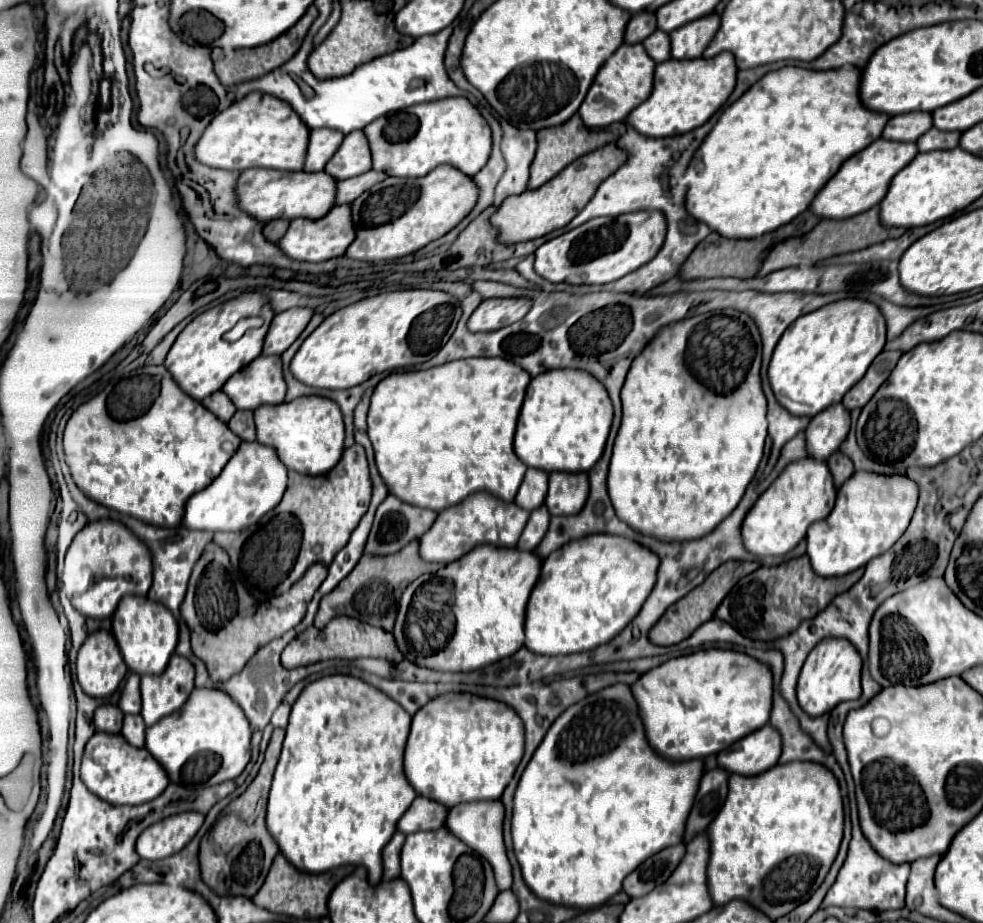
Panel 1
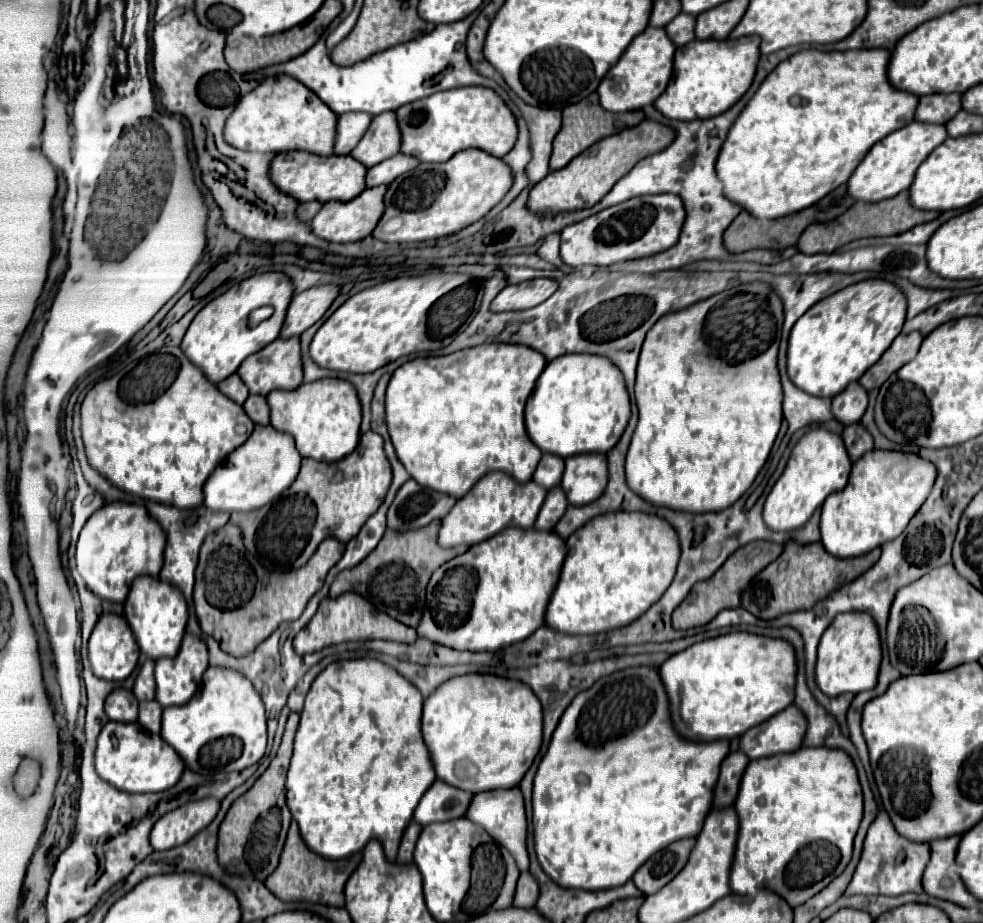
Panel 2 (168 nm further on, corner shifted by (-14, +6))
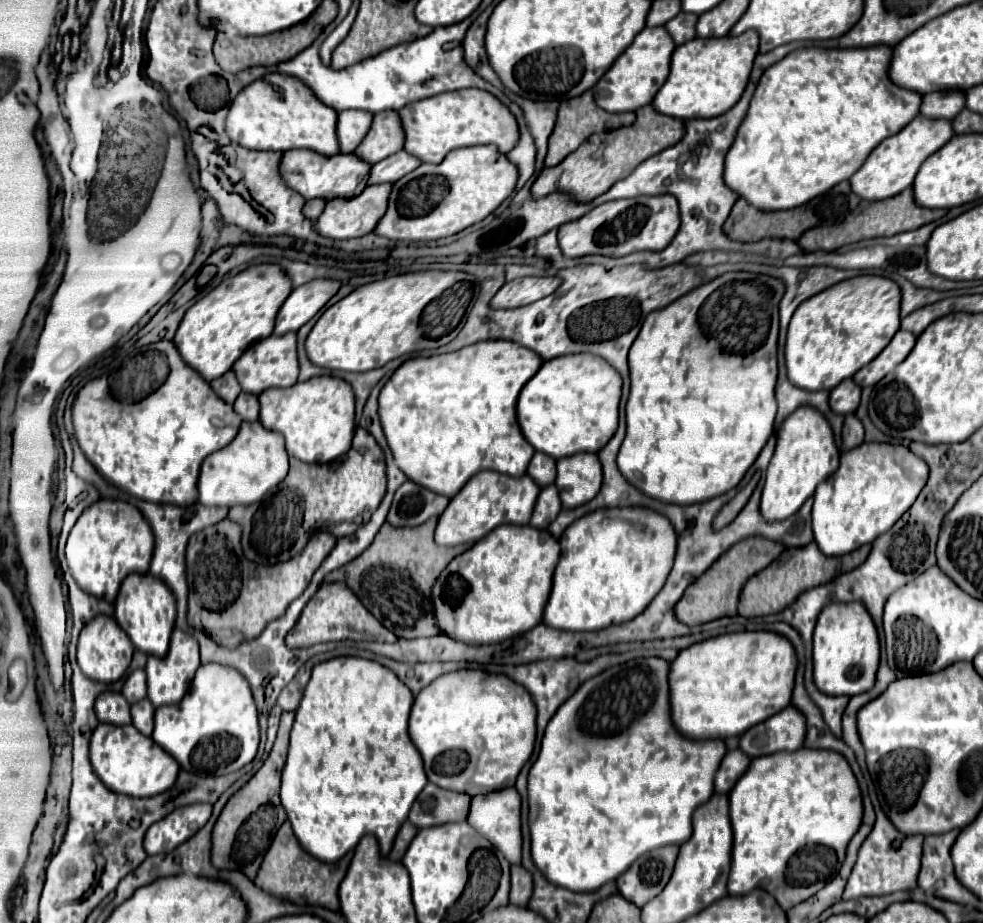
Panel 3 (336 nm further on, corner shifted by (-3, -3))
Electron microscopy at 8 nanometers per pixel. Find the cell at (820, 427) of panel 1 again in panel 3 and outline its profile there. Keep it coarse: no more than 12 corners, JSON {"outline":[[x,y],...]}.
{"outline":[[847,378],[831,390],[833,412],[855,412],[861,388]]}

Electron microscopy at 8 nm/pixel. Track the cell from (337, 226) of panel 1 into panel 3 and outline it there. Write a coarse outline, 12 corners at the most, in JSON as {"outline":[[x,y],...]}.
{"outline":[[393,184],[329,200],[315,228],[343,240],[375,230]]}

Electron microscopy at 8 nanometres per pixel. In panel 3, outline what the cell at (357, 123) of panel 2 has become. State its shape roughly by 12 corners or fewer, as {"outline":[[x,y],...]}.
{"outline":[[365,110],[339,114],[341,154],[355,152],[369,132],[373,114]]}

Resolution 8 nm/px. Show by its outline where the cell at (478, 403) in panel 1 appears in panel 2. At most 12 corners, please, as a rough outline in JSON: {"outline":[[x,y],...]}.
{"outline":[[478,345],[398,367],[396,457],[464,497],[528,483],[524,405],[546,359]]}

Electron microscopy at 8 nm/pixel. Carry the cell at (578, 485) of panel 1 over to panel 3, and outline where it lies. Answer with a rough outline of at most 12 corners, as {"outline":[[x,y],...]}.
{"outline":[[595,452],[557,460],[563,508],[595,498],[603,472]]}

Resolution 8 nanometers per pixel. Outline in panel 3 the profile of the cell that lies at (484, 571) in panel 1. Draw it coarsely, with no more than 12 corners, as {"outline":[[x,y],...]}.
{"outline":[[497,526],[435,582],[467,644],[543,620],[559,542]]}

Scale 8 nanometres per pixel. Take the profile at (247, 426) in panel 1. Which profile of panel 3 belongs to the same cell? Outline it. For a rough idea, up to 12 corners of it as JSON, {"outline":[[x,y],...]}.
{"outline":[[241,392],[233,404],[243,420],[259,418],[255,394]]}

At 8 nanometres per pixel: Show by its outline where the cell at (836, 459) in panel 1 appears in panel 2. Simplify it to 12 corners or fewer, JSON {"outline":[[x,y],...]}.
{"outline":[[860,423],[844,429],[852,463],[874,449],[870,433]]}

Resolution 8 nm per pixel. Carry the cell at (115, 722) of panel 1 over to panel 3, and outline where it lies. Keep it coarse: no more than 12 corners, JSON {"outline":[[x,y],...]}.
{"outline":[[119,692],[99,694],[99,722],[131,724],[129,702]]}

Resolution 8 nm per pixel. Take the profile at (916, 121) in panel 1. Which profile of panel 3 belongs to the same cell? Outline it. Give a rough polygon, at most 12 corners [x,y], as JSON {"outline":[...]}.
{"outline":[[961,90],[929,92],[921,114],[953,120],[965,108]]}

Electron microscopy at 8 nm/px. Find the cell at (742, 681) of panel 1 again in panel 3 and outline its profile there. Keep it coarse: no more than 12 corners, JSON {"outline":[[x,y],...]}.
{"outline":[[775,632],[697,642],[671,662],[675,728],[739,736],[791,704]]}

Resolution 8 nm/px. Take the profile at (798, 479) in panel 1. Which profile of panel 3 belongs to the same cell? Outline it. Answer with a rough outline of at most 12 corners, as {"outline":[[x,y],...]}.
{"outline":[[801,406],[775,432],[765,520],[793,516],[839,466],[829,422]]}

